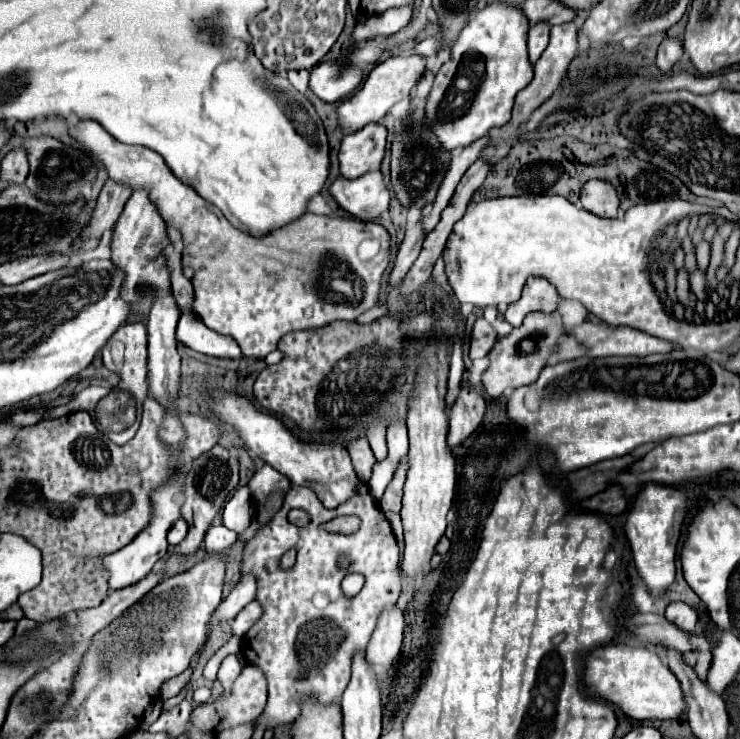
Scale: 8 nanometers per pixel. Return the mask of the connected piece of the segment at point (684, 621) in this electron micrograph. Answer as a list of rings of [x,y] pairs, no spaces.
[[[672,602],[666,608],[666,618],[678,622],[678,626],[682,626],[684,630],[694,630],[696,622],[698,622],[698,614],[692,606],[688,606],[686,602]]]

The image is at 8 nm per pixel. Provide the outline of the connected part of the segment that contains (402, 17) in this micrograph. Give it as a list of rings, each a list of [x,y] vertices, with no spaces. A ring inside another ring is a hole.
[[[406,4],[400,8],[390,8],[382,14],[374,14],[368,16],[366,26],[356,26],[354,30],[354,42],[364,42],[366,38],[374,38],[374,36],[388,36],[398,32],[400,28],[404,28],[410,22],[412,16],[412,6],[414,4]]]

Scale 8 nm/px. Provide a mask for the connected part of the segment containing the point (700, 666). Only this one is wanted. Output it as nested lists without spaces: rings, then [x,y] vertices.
[[[692,650],[692,652],[686,652],[686,660],[698,670],[698,676],[700,678],[706,678],[708,668],[710,668],[710,662],[712,662],[712,652],[710,650],[706,650],[706,652]]]

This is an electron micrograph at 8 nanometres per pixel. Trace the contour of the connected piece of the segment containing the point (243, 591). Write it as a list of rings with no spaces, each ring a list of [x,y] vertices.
[[[244,574],[240,578],[240,582],[234,586],[234,590],[228,594],[228,598],[224,602],[220,602],[218,610],[214,612],[214,618],[212,618],[210,626],[220,622],[220,620],[236,618],[236,614],[256,598],[256,592],[258,592],[256,578],[252,574]]]

